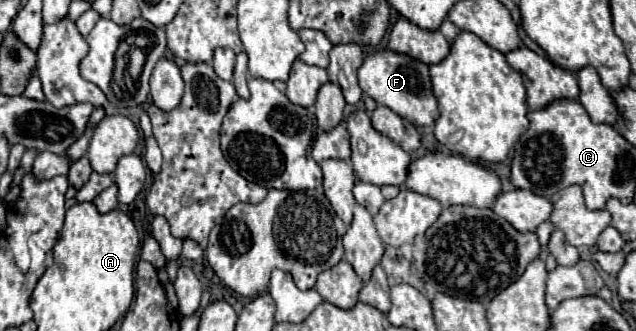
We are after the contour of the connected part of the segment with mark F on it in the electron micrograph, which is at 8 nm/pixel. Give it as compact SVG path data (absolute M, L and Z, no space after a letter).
M392 49L372 51L364 57L358 69L358 81L362 91L370 95L378 105L390 107L394 113L402 115L404 119L410 119L416 127L434 125L438 109L436 109L436 99L432 95L432 83L428 77L426 63L404 53L396 53Z

